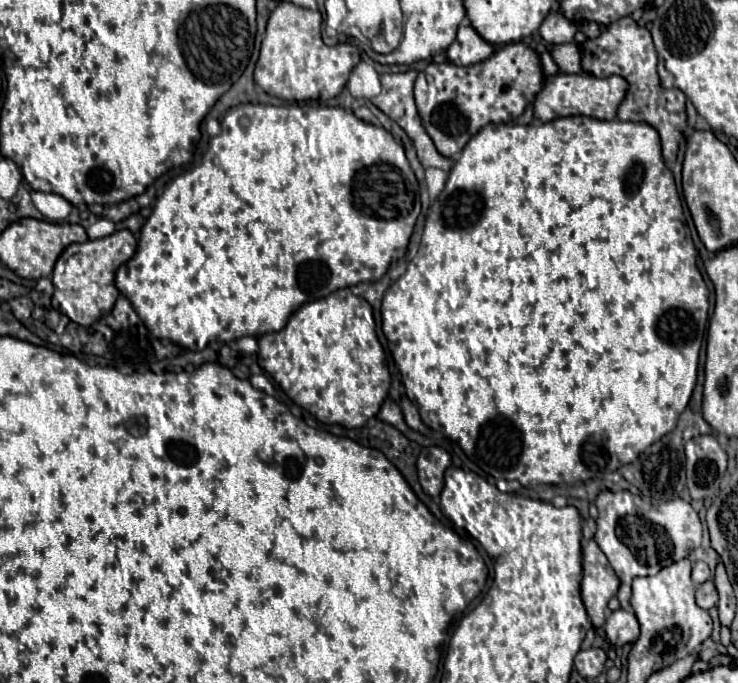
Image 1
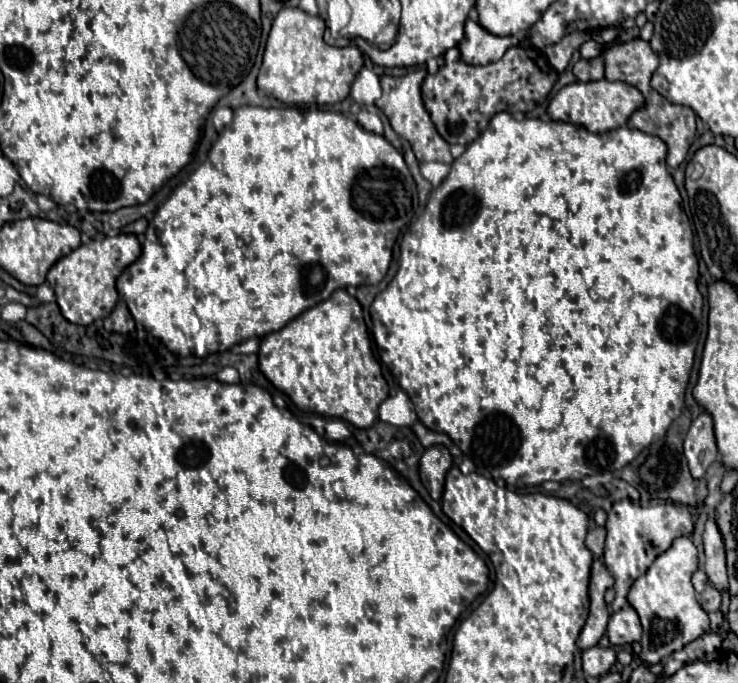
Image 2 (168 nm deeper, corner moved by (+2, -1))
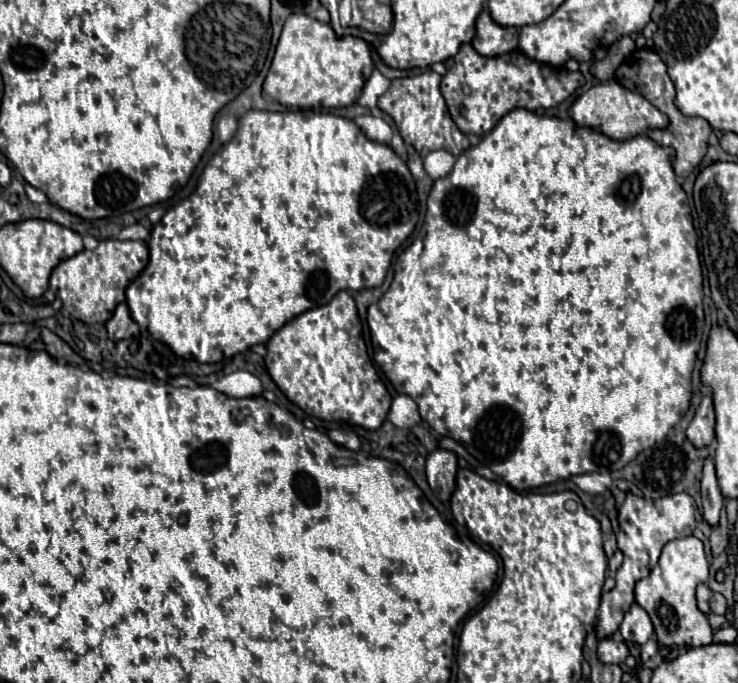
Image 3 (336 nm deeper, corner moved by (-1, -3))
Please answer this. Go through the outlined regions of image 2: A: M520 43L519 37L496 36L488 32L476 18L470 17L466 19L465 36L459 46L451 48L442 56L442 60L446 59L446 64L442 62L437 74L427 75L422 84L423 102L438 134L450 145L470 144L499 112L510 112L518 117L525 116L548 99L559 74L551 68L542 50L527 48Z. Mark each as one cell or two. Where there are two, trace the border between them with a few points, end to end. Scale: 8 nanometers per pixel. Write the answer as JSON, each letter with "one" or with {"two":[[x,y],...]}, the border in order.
{"A":{"two":[[519,45],[508,48],[494,61],[478,65],[468,63],[460,55],[458,47]]}}

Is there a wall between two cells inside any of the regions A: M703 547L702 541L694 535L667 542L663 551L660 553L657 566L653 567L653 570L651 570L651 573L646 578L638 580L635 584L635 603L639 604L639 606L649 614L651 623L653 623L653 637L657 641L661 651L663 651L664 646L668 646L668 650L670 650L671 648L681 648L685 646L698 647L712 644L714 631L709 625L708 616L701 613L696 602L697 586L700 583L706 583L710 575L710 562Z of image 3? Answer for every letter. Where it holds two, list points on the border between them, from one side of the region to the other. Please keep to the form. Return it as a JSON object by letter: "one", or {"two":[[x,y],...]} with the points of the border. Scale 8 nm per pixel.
{"A":"one"}

